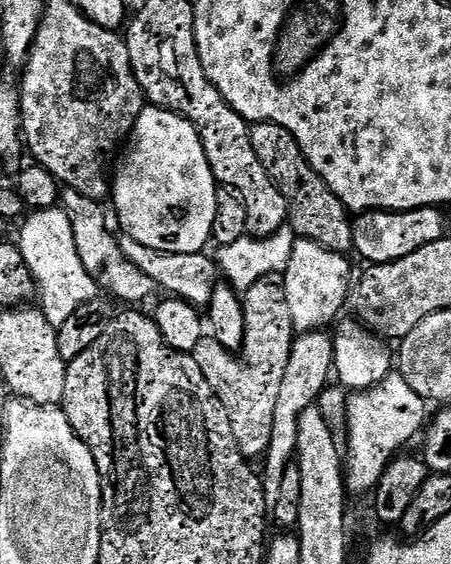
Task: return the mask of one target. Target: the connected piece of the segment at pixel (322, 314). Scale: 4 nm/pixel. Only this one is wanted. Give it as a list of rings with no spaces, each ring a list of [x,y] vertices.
[[[315,239],[295,240],[292,247],[292,259],[288,259],[288,267],[284,271],[284,284],[288,295],[288,307],[292,310],[292,323],[299,334],[316,333],[333,326],[339,320],[338,312],[345,305],[347,308],[348,298],[352,293],[352,277],[350,281],[350,265],[346,260],[347,258],[343,254],[326,249]]]

